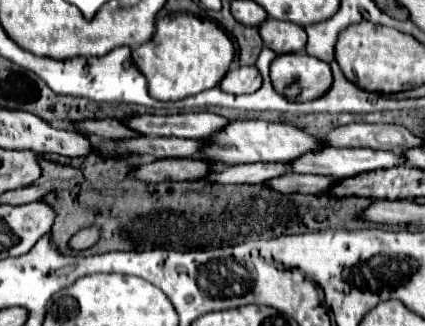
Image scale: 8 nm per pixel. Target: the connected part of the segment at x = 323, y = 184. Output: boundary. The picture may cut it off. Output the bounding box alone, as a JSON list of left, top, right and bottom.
[265,173,337,195]

